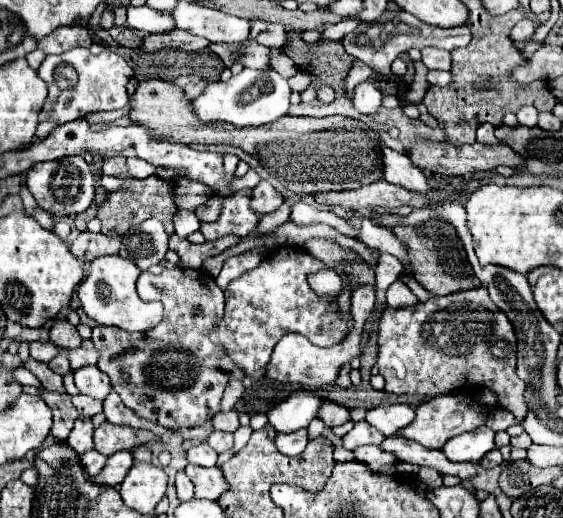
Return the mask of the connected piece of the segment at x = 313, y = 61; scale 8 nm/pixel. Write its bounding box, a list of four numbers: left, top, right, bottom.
[284,32,354,96]

